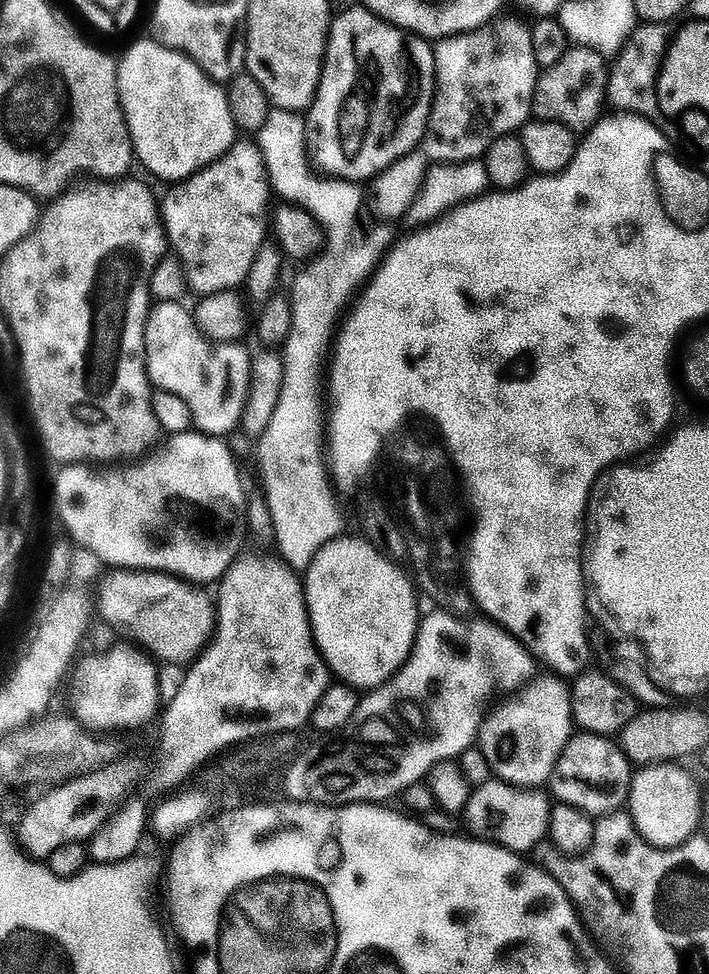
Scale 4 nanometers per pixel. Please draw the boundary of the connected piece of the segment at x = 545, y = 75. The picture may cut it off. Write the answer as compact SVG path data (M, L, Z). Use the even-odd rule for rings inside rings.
M579 46L570 47L557 65L543 69L536 80L533 117L561 124L577 134L591 132L605 115L609 71L609 61L600 52Z

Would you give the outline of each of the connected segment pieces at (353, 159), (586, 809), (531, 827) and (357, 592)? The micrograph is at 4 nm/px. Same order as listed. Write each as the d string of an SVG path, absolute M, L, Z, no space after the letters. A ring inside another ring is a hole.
M386 20L380 21L380 44L372 40L372 28L368 28L368 36L356 32L352 44L356 44L353 76L320 76L320 86L328 86L330 80L328 92L334 90L332 100L336 100L336 120L322 122L320 140L326 164L319 171L328 178L372 182L400 160L415 153L429 135L436 103L436 50L425 37L406 34L403 28L397 28Z
M576 734L568 741L552 772L551 795L556 795L555 799L559 803L569 804L582 810L587 816L599 818L619 812L627 805L633 775L634 765L625 756L619 743L607 736Z
M492 779L481 788L475 789L468 805L464 807L462 820L468 823L473 837L499 844L517 854L531 853L540 844L545 843L548 836L548 823L552 817L553 805L548 804L549 797L540 790L515 788L503 780Z
M357 539L335 540L319 552L306 569L308 617L312 619L316 647L327 662L329 673L339 683L357 690L375 690L388 683L408 661L412 645L416 643L418 597L410 591L408 576L400 573L396 564L386 562L384 552L376 548L379 547L375 543Z

